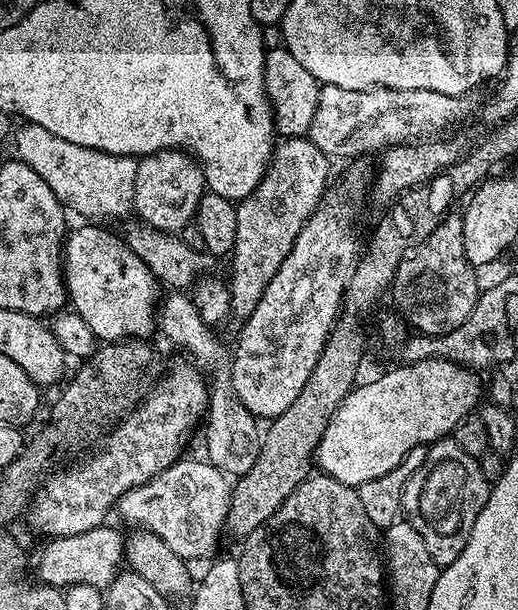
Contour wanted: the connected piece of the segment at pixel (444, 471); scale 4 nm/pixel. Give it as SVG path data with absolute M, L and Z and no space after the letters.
M454 438L439 439L427 447L427 456L421 469L417 469L417 473L413 473L413 477L409 477L403 490L402 514L405 516L406 522L411 523L413 529L417 529L417 533L421 533L421 541L425 541L425 549L429 549L429 557L433 557L433 561L439 564L440 568L457 561L461 549L465 549L465 545L469 541L469 533L473 533L477 513L481 513L481 509L485 509L485 501L490 492L491 484L487 482L485 473L481 473L478 458L465 453L465 449L461 449L461 445L457 445Z

